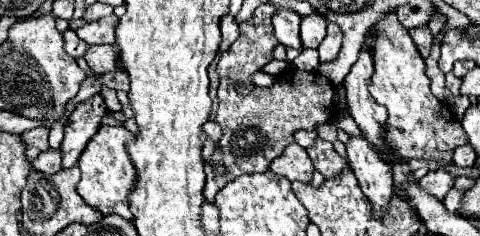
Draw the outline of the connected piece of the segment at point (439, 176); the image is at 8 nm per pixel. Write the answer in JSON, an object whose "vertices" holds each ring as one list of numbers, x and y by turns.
{"vertices":[[438,168,436,172,428,172,424,178,420,178,420,186,438,200,444,200,448,190,454,186,454,180,456,176,452,172,448,172,446,168]]}

